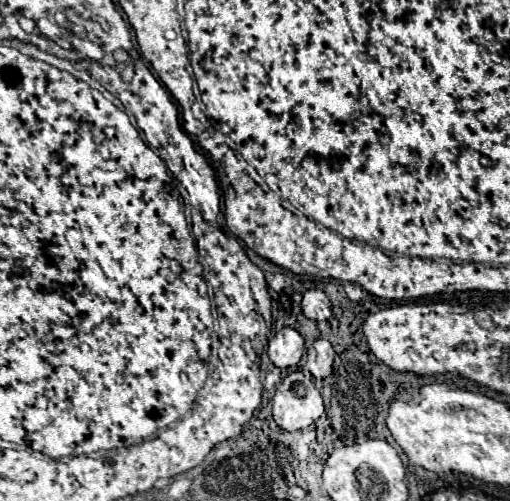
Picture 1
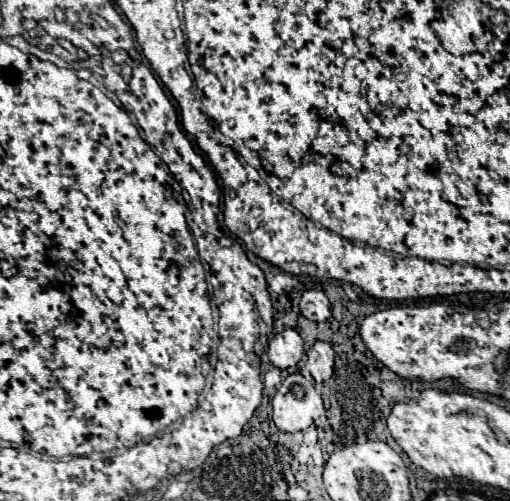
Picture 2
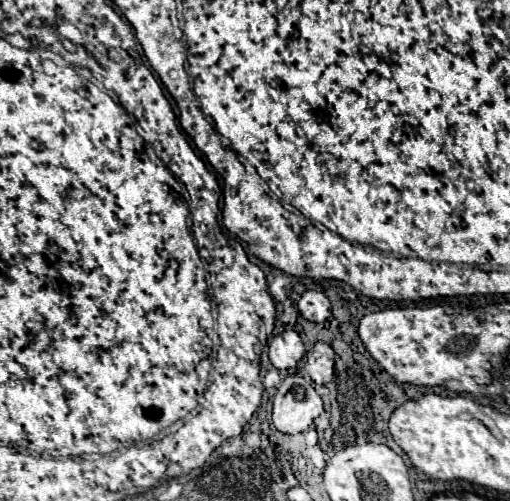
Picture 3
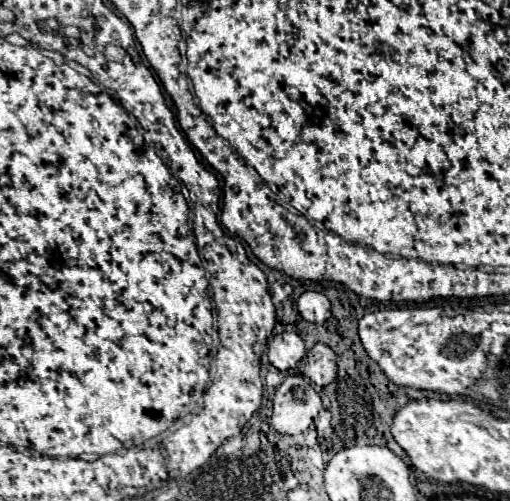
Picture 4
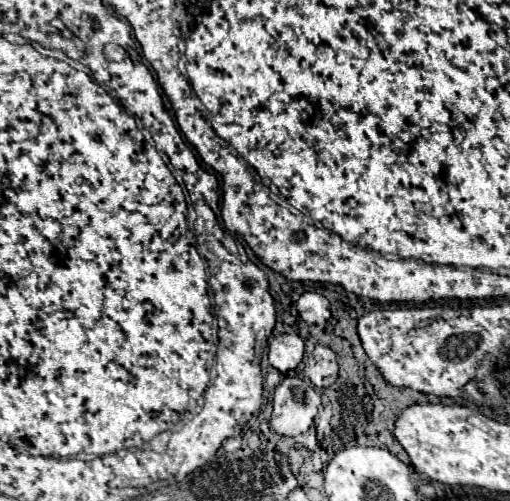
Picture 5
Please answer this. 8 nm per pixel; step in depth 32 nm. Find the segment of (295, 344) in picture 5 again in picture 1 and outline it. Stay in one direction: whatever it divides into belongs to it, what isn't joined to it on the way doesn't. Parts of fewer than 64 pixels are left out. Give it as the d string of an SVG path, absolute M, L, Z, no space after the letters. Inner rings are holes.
M294 328L276 332L268 344L268 356L274 366L290 368L300 362L304 354L304 338Z

